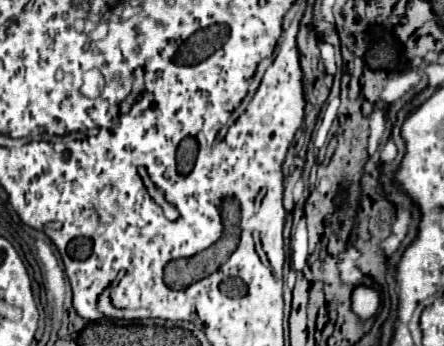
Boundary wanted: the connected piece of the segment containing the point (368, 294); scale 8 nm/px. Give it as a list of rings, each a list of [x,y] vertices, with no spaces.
[[[359,284],[351,294],[351,308],[363,322],[371,320],[377,314],[379,302],[379,292],[365,284]]]

